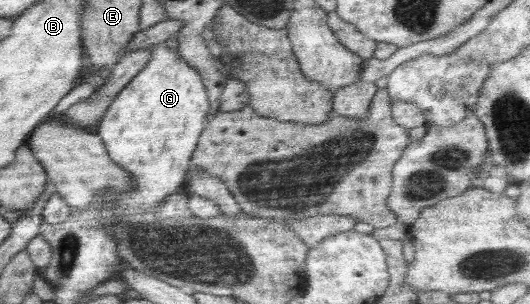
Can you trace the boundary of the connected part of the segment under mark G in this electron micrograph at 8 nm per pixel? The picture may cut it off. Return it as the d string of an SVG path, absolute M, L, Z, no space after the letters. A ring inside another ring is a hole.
M163 43L154 45L150 52L150 60L113 98L95 129L106 146L109 158L118 163L119 168L134 180L128 194L120 195L120 201L116 201L114 214L118 218L126 214L141 216L162 204L164 198L170 194L185 190L191 158L209 112L207 90L198 70L194 70L192 66L188 66L188 62L180 58L178 49L172 50Z

